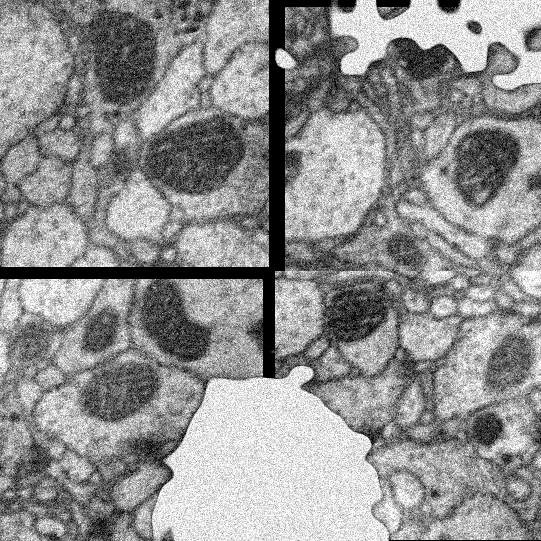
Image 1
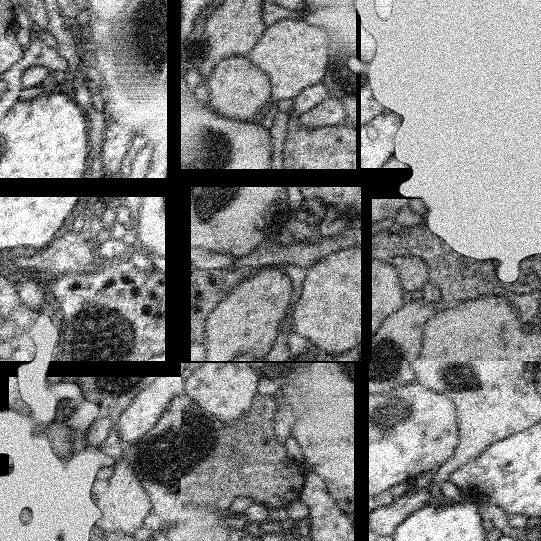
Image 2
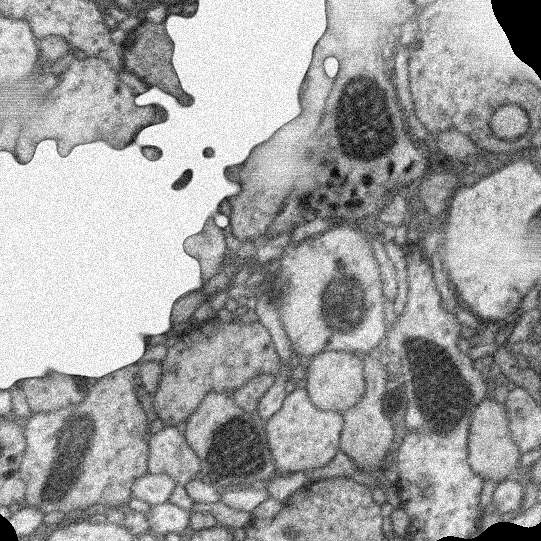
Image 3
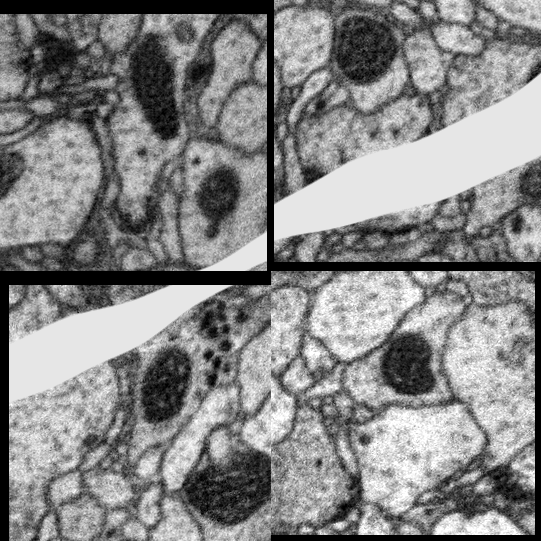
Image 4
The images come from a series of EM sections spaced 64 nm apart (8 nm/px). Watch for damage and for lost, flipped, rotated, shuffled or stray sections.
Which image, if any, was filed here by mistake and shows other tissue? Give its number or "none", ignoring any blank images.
none

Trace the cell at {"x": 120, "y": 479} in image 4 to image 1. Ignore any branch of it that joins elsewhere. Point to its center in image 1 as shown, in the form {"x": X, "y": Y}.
{"x": 61, "y": 143}

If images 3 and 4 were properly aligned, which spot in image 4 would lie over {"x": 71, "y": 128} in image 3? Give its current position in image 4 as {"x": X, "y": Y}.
{"x": 424, "y": 447}

